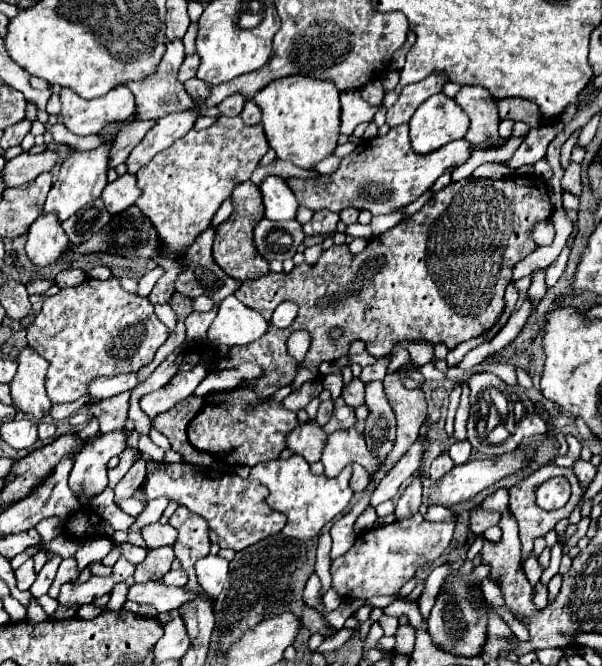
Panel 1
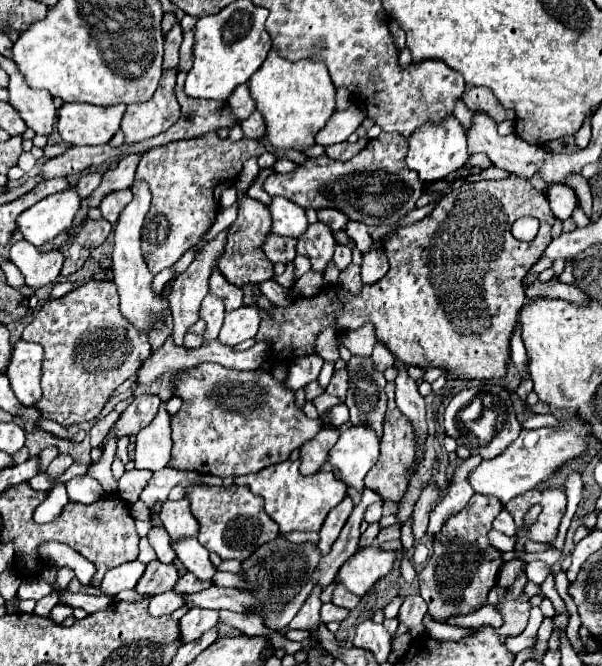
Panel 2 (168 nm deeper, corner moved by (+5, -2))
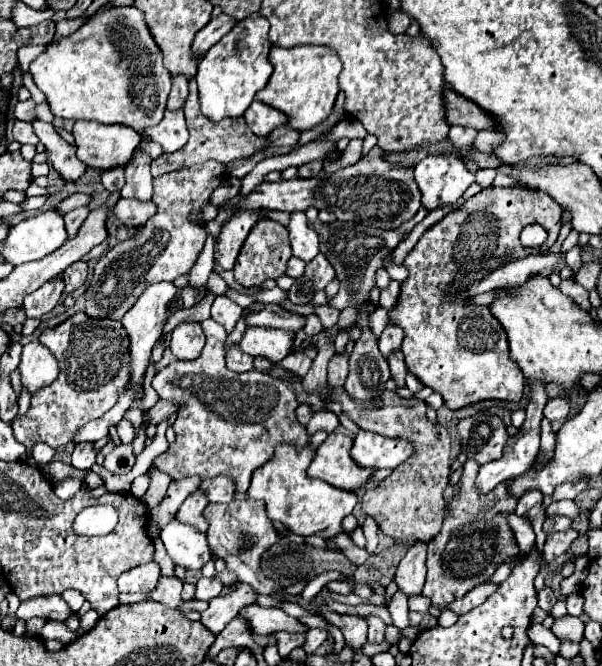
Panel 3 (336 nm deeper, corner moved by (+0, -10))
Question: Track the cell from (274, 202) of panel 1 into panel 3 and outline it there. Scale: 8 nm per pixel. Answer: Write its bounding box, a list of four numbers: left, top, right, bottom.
[287,212,319,262]

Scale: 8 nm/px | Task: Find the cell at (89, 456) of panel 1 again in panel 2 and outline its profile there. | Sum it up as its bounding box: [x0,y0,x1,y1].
[114,394,160,438]

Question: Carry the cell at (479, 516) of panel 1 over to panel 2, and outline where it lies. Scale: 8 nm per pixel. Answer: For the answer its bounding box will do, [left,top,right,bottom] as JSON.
[418,494,504,622]

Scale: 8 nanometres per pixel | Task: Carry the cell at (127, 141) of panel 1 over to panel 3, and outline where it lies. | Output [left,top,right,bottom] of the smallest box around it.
[65,206,89,238]

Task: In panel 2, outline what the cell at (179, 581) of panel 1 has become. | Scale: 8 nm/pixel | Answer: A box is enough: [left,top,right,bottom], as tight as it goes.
[174,574,212,594]

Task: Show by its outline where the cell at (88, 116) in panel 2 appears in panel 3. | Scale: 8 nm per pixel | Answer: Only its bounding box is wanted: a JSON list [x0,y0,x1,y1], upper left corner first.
[73,120,141,168]

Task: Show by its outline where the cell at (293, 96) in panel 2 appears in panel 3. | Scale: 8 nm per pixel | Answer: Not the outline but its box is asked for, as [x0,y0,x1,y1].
[257,46,341,132]

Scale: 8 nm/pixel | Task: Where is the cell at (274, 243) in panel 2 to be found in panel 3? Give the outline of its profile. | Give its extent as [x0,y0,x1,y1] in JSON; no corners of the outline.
[287,256,305,278]

